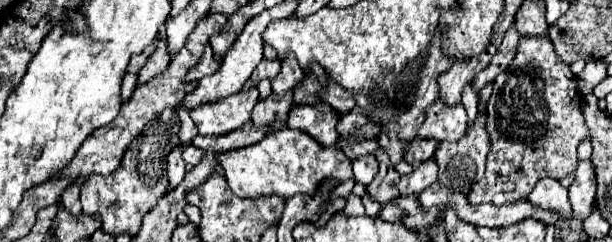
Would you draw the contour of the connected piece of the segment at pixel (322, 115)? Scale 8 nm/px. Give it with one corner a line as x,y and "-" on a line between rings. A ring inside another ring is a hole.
315,102
309,106
293,106
289,112
287,126
311,134
319,144
331,146
337,144
339,140
337,132
339,118
341,116
329,104

